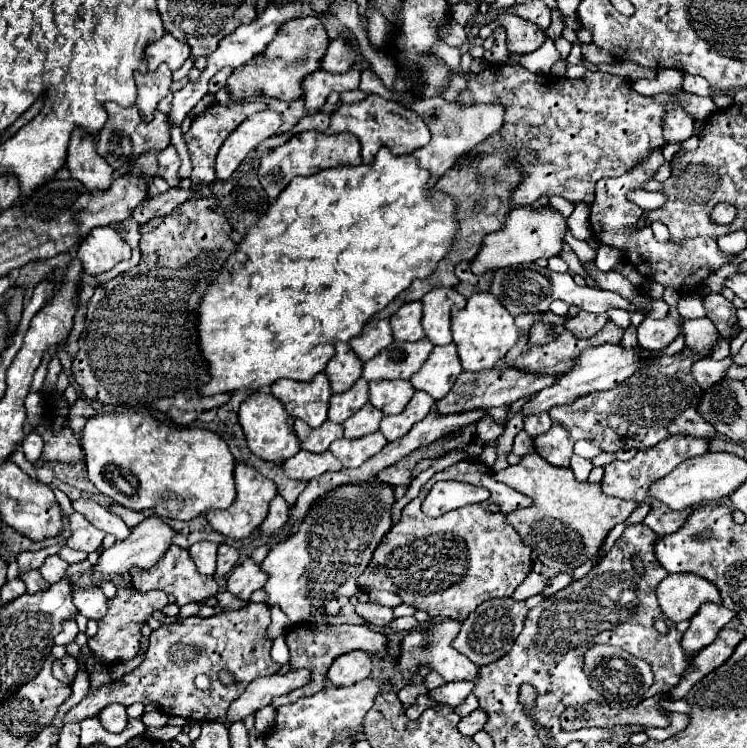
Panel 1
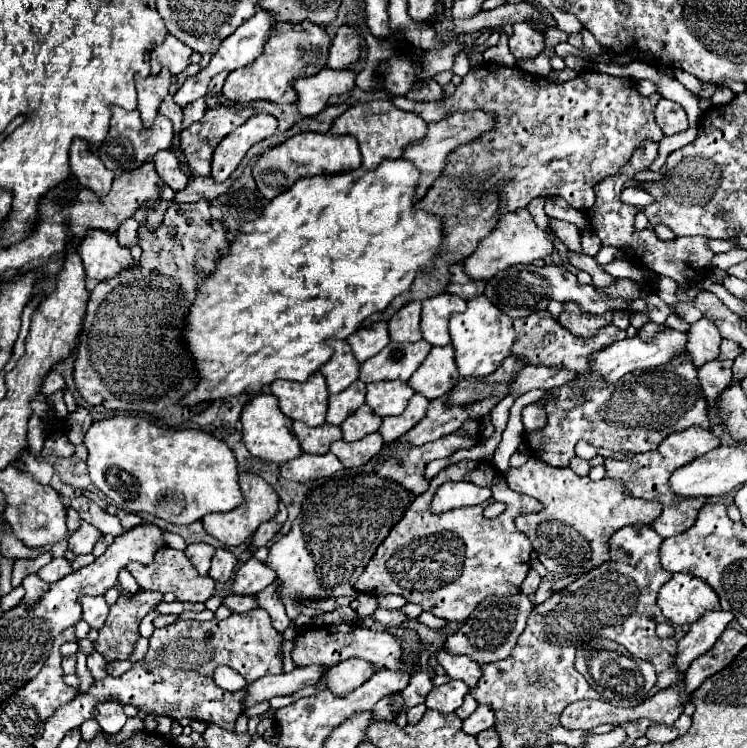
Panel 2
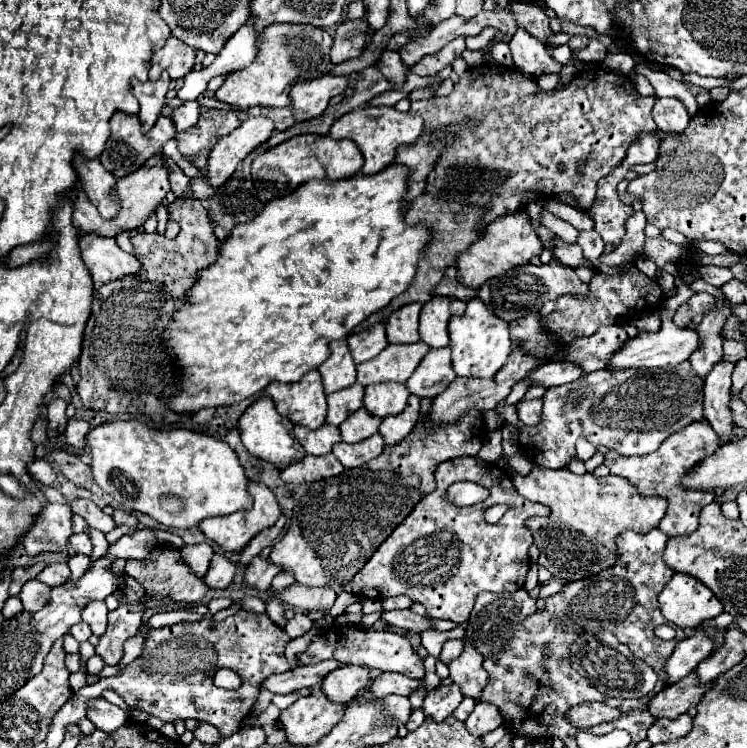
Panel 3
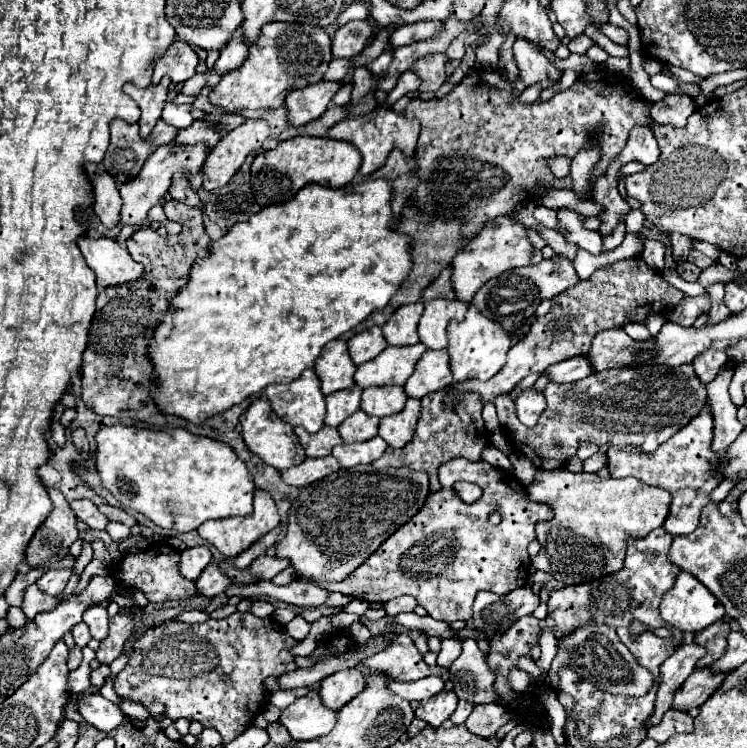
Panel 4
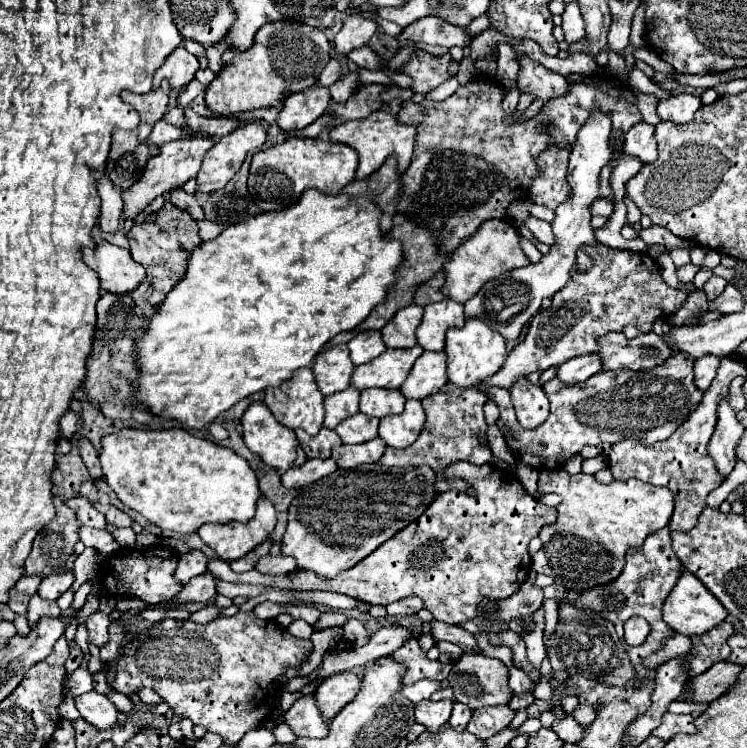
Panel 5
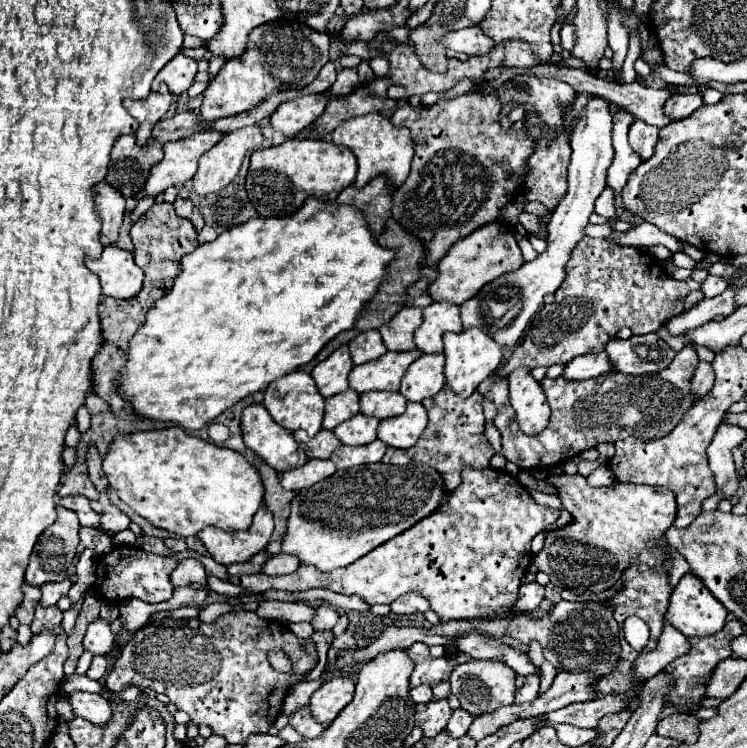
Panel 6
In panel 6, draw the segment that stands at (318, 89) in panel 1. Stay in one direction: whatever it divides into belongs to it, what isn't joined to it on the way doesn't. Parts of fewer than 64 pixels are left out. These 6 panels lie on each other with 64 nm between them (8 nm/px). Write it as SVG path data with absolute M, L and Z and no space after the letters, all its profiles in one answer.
M304 94L300 98L282 102L272 118L272 128L282 132L286 138L296 136L300 130L308 128L314 120L318 120L328 104L328 96L320 94Z

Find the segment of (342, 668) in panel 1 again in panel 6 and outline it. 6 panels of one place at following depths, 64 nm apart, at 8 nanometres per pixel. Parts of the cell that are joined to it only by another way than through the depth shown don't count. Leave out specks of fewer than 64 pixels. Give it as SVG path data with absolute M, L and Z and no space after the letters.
M332 676L328 678L310 698L310 708L314 718L328 726L338 714L340 710L352 700L354 696L354 678L352 676Z

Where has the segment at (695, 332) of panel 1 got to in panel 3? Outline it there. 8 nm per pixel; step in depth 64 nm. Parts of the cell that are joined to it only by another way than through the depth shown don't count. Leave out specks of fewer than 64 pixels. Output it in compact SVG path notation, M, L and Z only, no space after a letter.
M718 302L718 308L702 318L702 322L696 326L696 332L700 332L700 348L690 356L690 364L698 376L706 376L710 368L722 360L722 324L730 316L730 310Z

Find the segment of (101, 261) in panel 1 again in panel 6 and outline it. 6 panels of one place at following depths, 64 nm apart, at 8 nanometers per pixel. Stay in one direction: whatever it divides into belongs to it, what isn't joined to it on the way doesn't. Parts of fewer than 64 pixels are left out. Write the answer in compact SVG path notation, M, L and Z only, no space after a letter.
M104 246L100 258L86 258L86 266L100 278L102 294L112 298L132 298L140 292L144 272L136 266L132 252L118 246Z

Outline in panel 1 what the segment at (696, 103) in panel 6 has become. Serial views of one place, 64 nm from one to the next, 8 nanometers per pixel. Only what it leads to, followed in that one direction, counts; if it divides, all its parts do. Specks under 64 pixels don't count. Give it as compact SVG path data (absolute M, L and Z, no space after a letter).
M668 106L668 114L664 118L664 140L668 144L682 144L694 134L694 120L676 106Z

